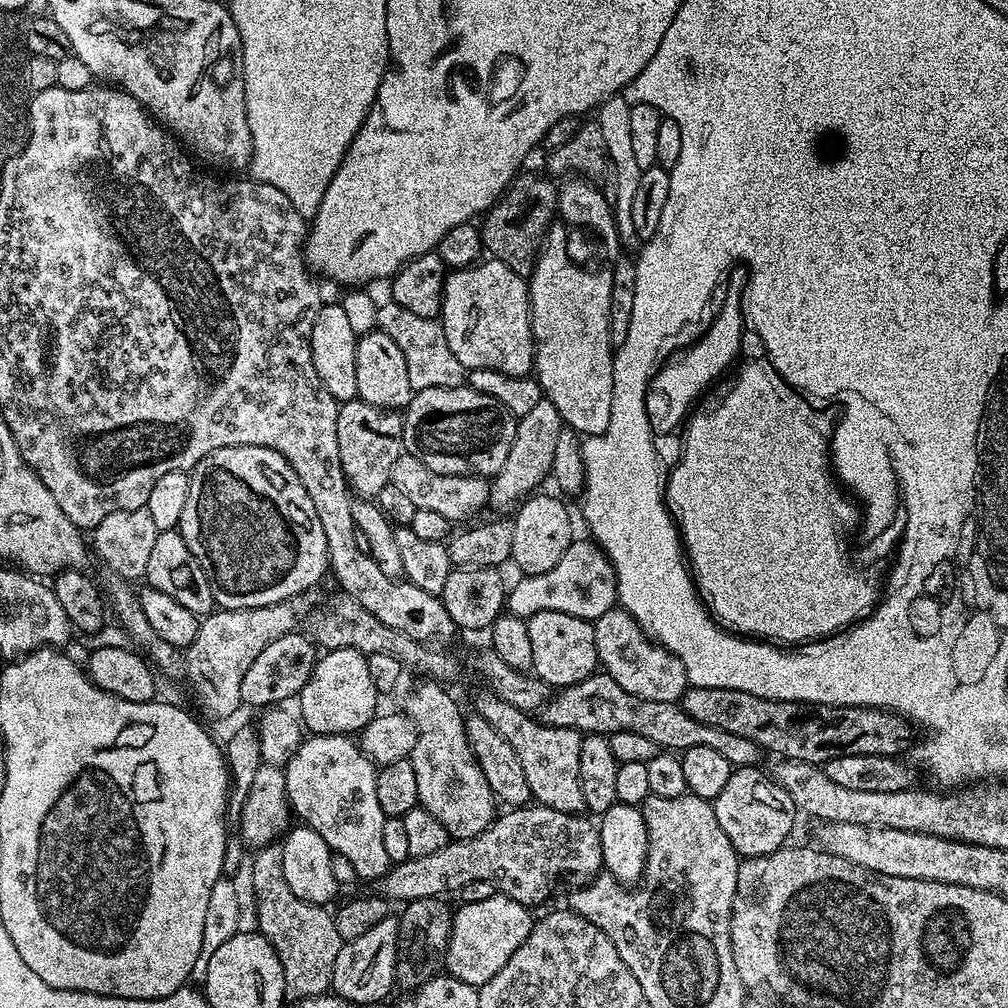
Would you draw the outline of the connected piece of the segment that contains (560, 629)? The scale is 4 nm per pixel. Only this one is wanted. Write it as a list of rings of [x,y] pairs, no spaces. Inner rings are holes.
[[[546,610],[527,617],[530,647],[534,649],[532,672],[553,689],[568,688],[593,675],[598,668],[598,650],[594,644],[593,621],[574,618],[563,610]]]

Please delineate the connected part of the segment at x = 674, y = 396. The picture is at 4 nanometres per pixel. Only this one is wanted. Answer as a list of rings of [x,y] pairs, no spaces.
[[[736,266],[727,273],[726,288],[728,293],[724,296],[724,305],[716,317],[711,317],[710,323],[705,327],[703,336],[694,344],[688,345],[675,358],[667,361],[663,368],[659,368],[654,378],[648,383],[646,390],[646,418],[650,422],[655,435],[664,435],[667,432],[675,433],[685,423],[686,417],[693,411],[694,405],[709,391],[708,387],[731,366],[737,363],[740,356],[740,334],[746,328],[742,315],[742,301],[744,299],[744,286],[748,282],[748,269],[744,266]]]

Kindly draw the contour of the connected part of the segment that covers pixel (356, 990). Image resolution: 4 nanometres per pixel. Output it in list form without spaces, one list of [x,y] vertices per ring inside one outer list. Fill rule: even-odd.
[[[389,918],[378,922],[378,926],[372,927],[359,938],[343,941],[334,962],[331,991],[343,1000],[349,1000],[353,1006],[382,1003],[394,992],[399,929],[399,919]]]

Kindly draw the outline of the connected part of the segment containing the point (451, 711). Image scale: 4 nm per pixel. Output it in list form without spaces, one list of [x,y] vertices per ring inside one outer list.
[[[431,678],[425,679],[408,696],[408,701],[402,705],[403,711],[416,725],[416,741],[411,754],[411,762],[414,766],[414,775],[418,781],[419,807],[426,809],[442,826],[446,826],[449,837],[457,840],[468,840],[476,836],[482,830],[491,826],[498,815],[498,797],[490,790],[486,782],[486,774],[482,774],[476,755],[472,753],[472,744],[464,729],[465,713],[460,713],[456,700],[447,692],[443,683]]]

